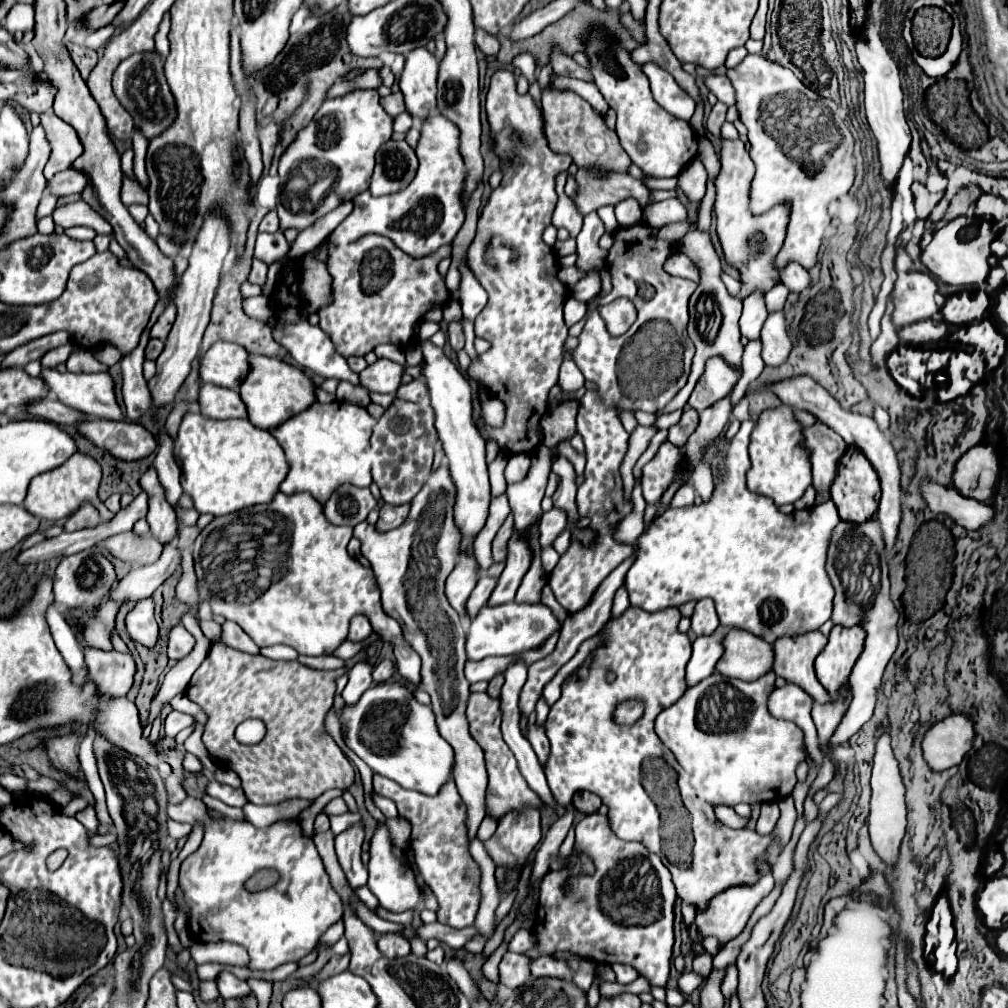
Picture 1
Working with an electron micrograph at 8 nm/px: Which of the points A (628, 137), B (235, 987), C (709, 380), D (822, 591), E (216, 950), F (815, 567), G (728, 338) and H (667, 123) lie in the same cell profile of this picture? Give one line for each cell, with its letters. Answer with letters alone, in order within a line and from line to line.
A H
B
C
D F
E
G

